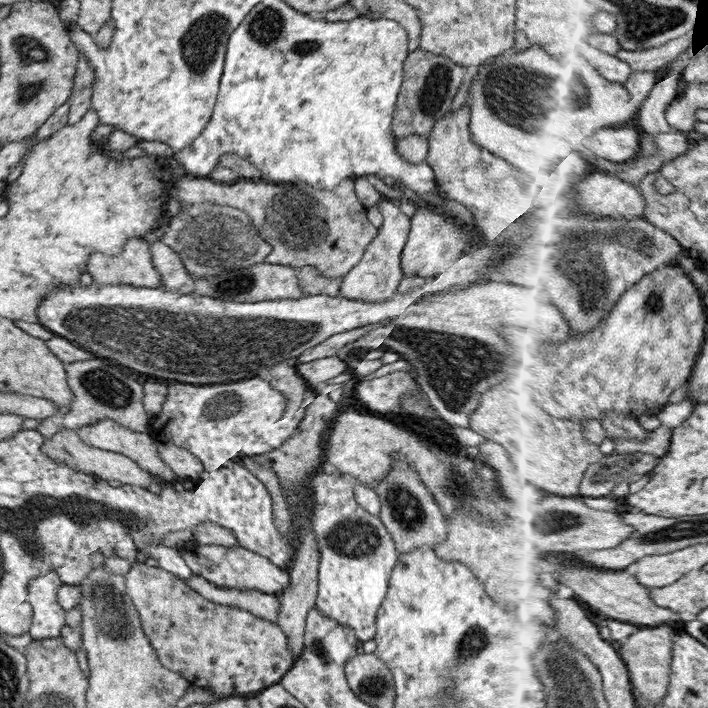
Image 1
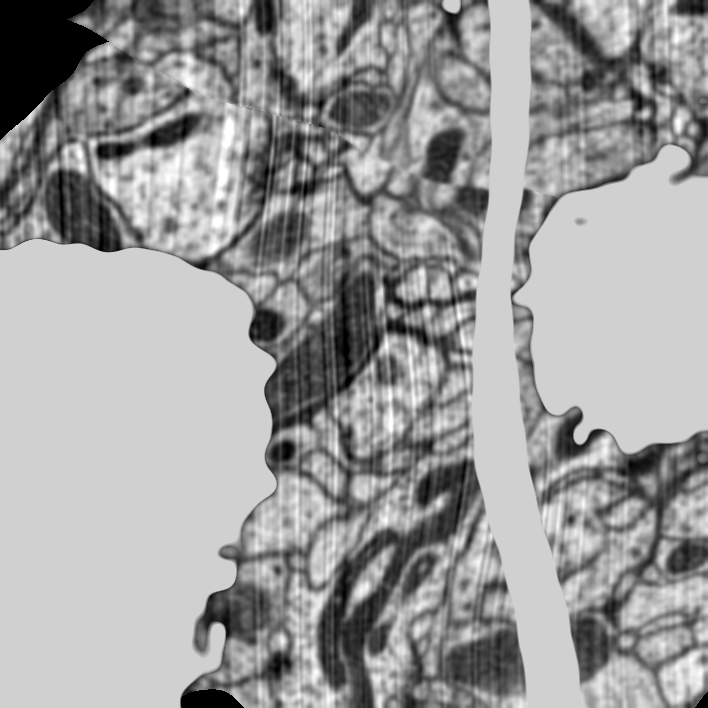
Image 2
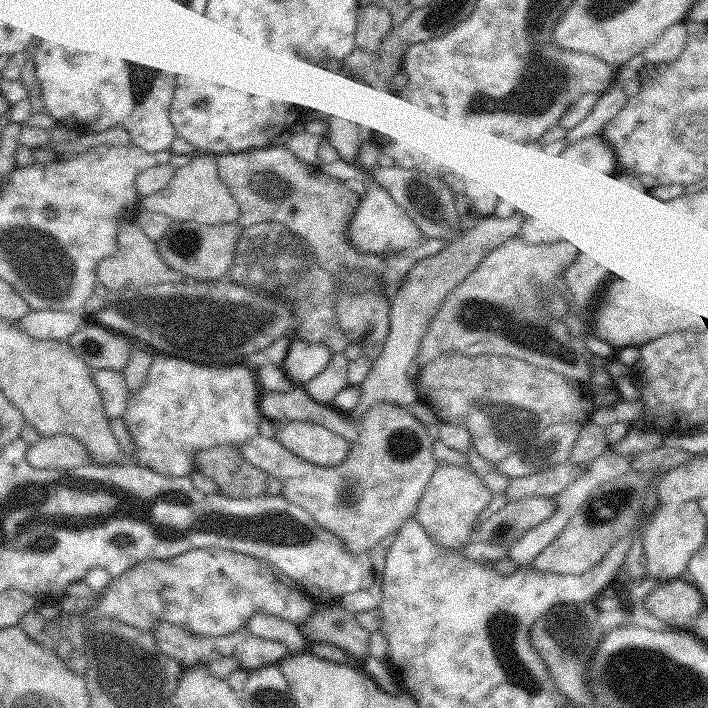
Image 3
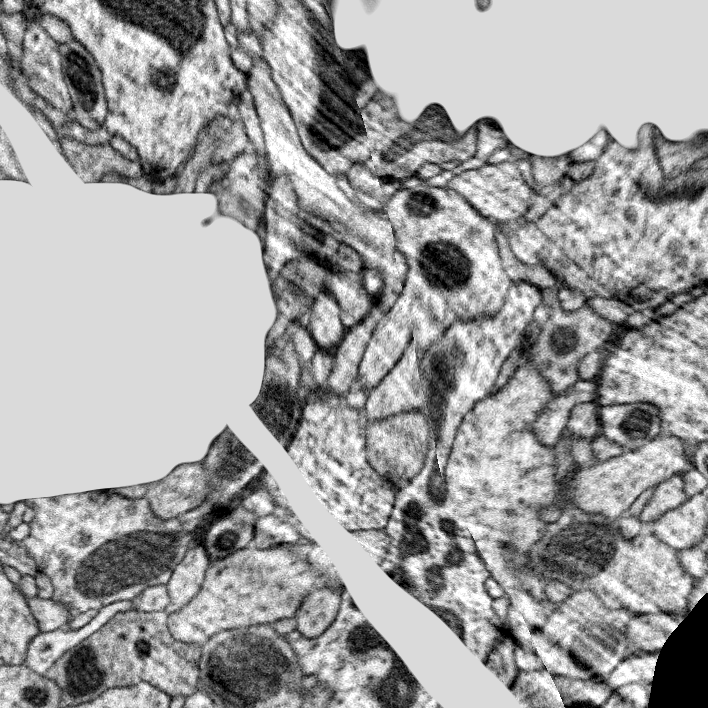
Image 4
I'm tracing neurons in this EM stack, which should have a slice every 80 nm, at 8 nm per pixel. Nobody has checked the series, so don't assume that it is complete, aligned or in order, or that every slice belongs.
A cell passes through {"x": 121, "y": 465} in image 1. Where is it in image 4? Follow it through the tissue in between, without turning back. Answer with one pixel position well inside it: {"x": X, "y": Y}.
{"x": 313, "y": 618}

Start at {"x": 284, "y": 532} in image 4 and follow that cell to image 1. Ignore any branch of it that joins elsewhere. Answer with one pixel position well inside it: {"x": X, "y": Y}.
{"x": 142, "y": 450}

